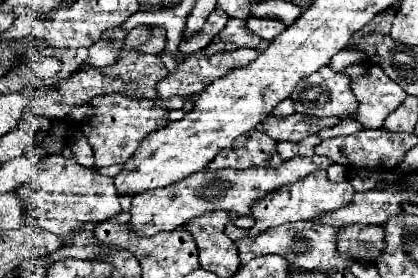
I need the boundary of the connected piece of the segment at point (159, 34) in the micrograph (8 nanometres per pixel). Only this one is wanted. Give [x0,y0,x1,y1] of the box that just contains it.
[141,28,165,52]

